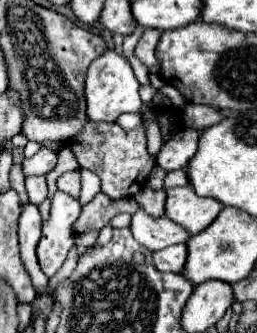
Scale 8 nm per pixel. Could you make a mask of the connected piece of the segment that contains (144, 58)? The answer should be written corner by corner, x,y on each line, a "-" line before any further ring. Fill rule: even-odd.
145,30
135,46
135,56
149,68
149,72
159,72
159,64
155,58
155,46
159,42
159,36
161,30

